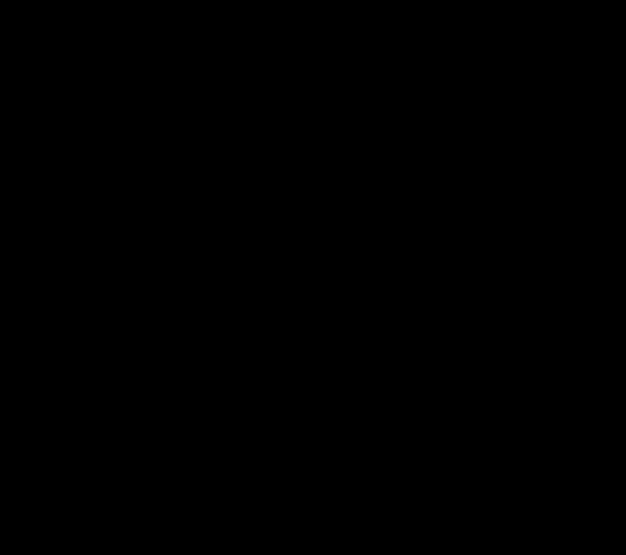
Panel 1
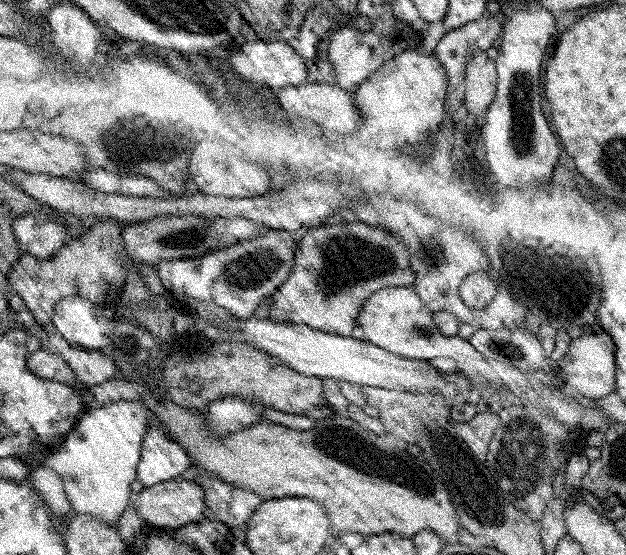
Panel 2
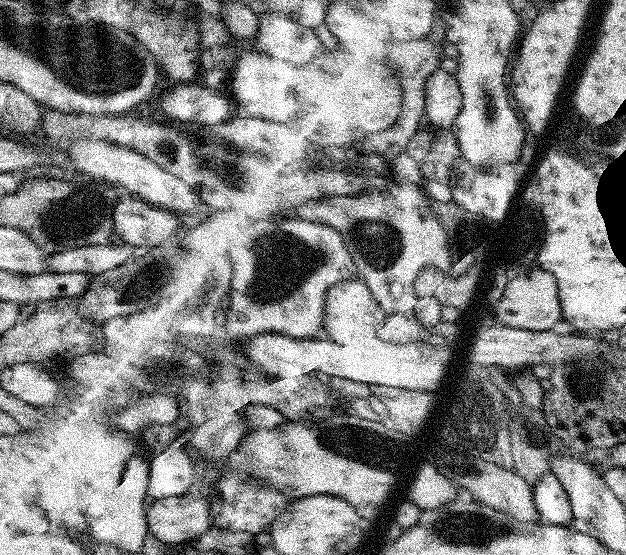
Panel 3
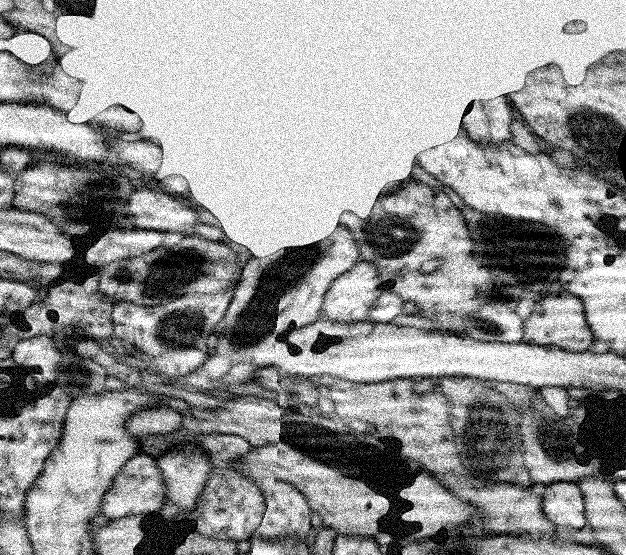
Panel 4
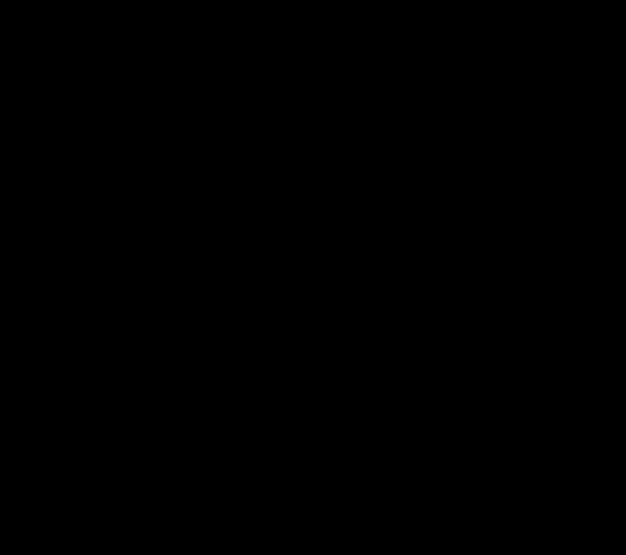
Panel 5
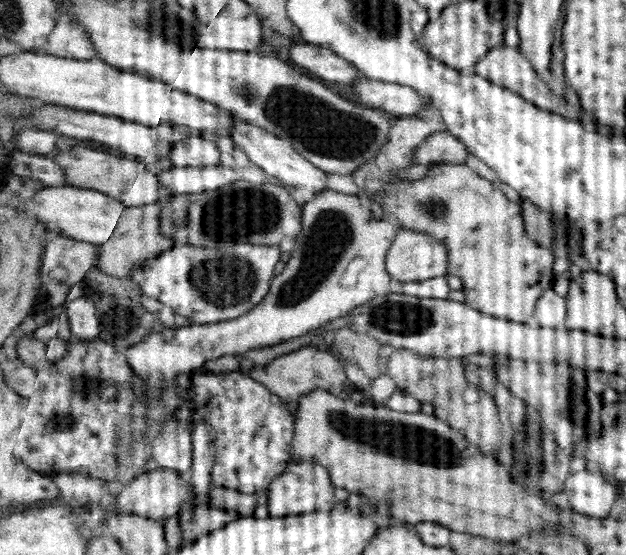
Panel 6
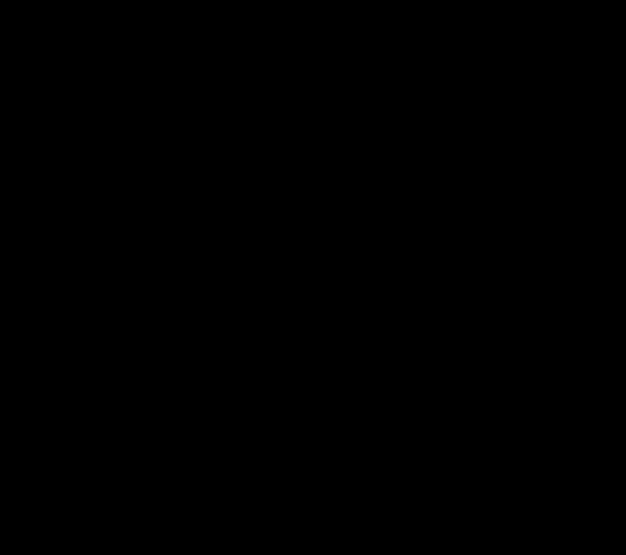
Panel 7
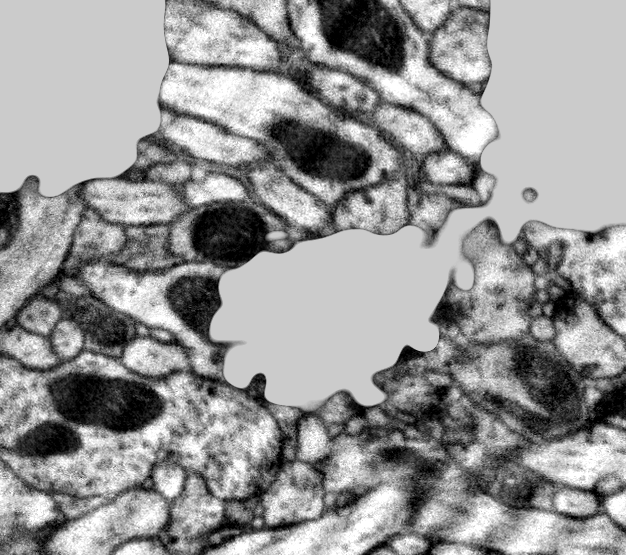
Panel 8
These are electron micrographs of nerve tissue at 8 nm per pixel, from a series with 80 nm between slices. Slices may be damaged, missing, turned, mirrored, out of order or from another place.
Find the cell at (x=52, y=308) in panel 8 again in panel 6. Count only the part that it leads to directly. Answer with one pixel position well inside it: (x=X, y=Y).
(x=32, y=351)

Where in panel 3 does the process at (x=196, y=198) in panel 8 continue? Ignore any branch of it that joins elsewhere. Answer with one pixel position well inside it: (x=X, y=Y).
(x=92, y=259)

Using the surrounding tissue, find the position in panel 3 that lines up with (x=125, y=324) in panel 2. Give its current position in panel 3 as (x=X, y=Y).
(x=77, y=383)

